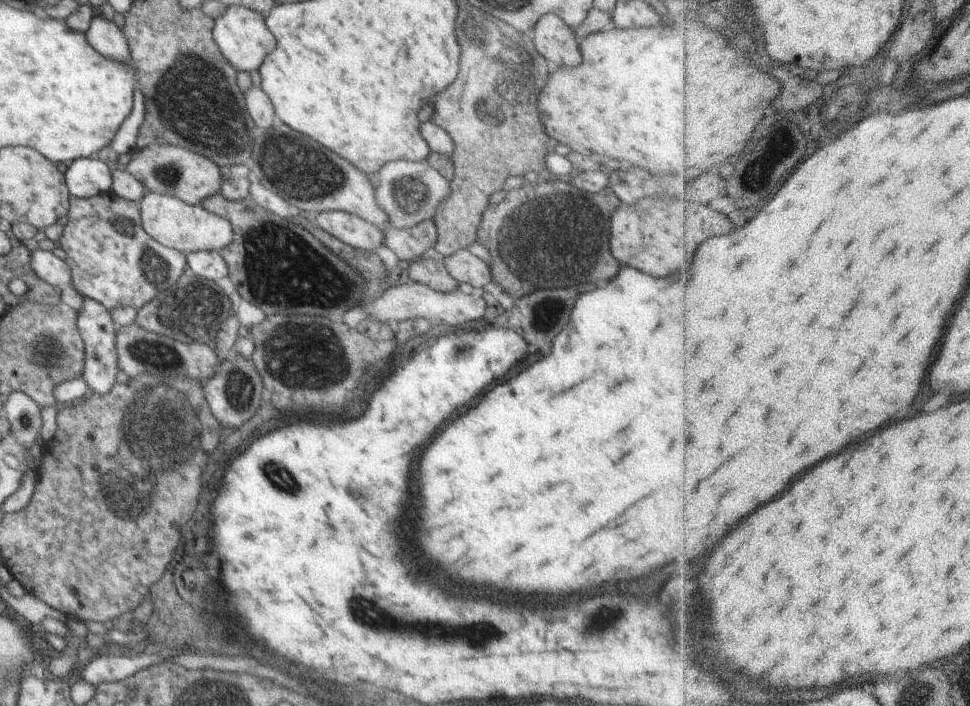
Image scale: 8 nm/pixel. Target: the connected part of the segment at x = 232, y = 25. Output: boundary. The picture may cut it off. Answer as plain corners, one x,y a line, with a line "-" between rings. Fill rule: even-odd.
229,5
224,14
215,20
212,35
223,57
238,71
258,70
265,56
277,45
276,37
266,26
265,19
259,12
245,6

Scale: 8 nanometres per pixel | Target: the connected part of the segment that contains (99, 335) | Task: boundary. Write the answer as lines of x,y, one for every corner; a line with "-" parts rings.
80,294
84,297
82,307
77,311
77,325
85,344
85,363
82,377
90,390
104,395
116,384
116,374
120,369
119,354
115,343
117,324
112,319
109,306
106,303

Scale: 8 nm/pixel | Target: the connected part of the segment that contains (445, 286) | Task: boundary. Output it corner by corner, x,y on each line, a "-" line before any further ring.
423,258
413,260
409,266
409,278
441,293
449,293
464,287
449,275
443,260

